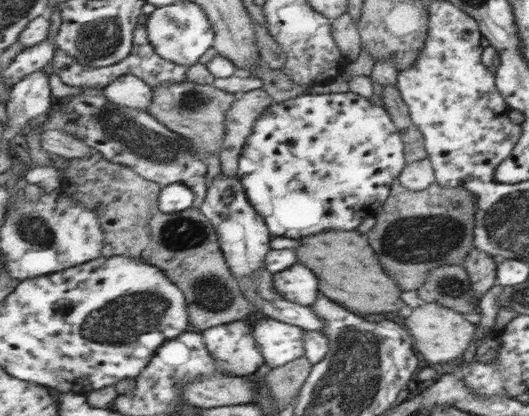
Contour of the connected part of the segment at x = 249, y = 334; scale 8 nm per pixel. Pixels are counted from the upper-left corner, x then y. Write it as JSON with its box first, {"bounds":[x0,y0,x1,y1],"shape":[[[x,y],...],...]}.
{"bounds":[202,319,266,377],"shape":[[[245,319],[215,326],[202,333],[223,372],[246,377],[266,364],[266,357],[256,341],[255,326]]]}

